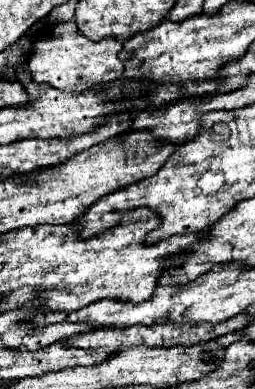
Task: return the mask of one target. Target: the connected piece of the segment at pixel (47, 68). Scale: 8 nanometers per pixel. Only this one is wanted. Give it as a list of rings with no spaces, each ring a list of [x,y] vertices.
[[[74,20],[55,25],[52,33],[34,44],[28,60],[32,80],[38,84],[50,84],[64,92],[82,92],[94,84],[114,82],[122,78],[124,66],[118,58],[122,44],[114,38],[92,42],[82,36]]]

